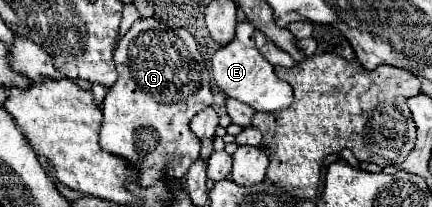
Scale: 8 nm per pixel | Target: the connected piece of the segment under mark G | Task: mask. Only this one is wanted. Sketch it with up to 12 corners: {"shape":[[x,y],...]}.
{"shape":[[138,19],[114,51],[102,149],[182,179],[212,105],[196,39]]}

